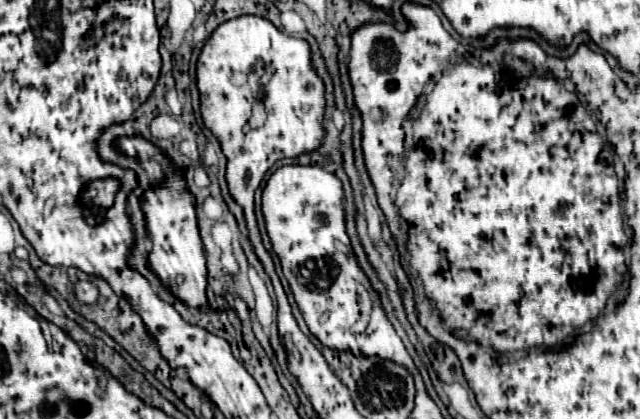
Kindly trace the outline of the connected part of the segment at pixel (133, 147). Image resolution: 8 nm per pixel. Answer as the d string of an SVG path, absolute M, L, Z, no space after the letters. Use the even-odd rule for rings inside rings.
M141 136L133 138L119 138L117 146L123 154L135 156L141 162L153 158L163 166L165 180L159 188L147 190L143 194L143 212L147 220L147 230L153 240L153 248L149 252L149 266L151 270L173 290L173 294L183 300L191 308L199 308L207 304L205 288L207 288L207 268L205 268L205 252L201 246L199 238L199 228L197 228L197 216L195 216L195 198L193 194L185 188L185 180L181 176L181 170L171 164L171 160L151 142L147 142ZM177 274L185 276L185 282L175 286L173 278Z

